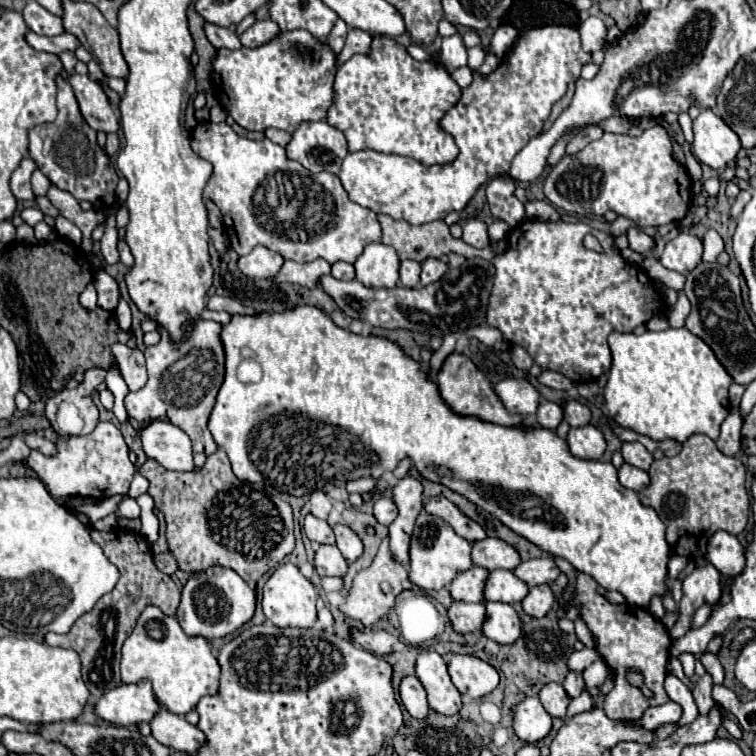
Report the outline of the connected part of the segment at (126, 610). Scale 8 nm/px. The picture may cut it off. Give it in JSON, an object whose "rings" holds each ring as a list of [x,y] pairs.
{"rings":[[[90,530],[90,536],[104,550],[108,560],[120,570],[120,580],[110,594],[104,594],[90,612],[82,614],[74,622],[74,626],[68,634],[48,632],[44,636],[44,642],[48,646],[64,648],[64,638],[66,638],[66,646],[80,654],[82,680],[84,680],[86,688],[90,690],[92,698],[98,700],[106,690],[112,690],[114,686],[122,684],[120,648],[122,648],[124,640],[130,636],[130,630],[134,630],[134,624],[136,624],[140,612],[146,606],[158,606],[166,616],[174,616],[176,608],[180,604],[180,590],[168,574],[164,574],[156,568],[152,548],[142,534],[128,532],[128,530],[110,530],[110,532]]]}

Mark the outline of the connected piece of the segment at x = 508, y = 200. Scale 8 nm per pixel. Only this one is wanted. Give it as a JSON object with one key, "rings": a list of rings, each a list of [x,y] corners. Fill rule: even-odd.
{"rings":[[[510,176],[494,178],[492,182],[488,182],[488,188],[486,188],[486,196],[488,196],[488,204],[490,204],[492,214],[496,218],[508,222],[512,228],[520,226],[526,220],[524,204],[518,202],[518,198],[514,196],[514,188],[516,188],[516,184]],[[502,180],[504,180],[504,184],[498,184]]]}

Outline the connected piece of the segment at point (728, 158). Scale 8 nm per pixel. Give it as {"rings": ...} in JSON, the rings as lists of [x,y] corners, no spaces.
{"rings":[[[704,108],[694,120],[692,152],[698,158],[698,162],[720,170],[736,158],[738,150],[738,136],[710,108]]]}

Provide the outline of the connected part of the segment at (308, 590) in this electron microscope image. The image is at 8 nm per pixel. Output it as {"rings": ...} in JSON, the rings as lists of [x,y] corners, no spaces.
{"rings":[[[286,562],[278,566],[266,580],[262,594],[262,610],[264,616],[278,628],[312,628],[316,622],[316,600],[318,594],[312,582],[306,580],[294,564]]]}

